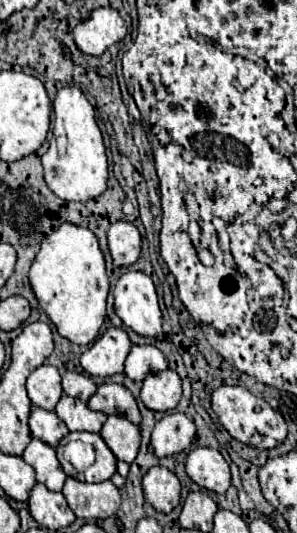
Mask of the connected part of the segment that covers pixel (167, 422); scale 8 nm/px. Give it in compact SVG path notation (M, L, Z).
M174 412L166 414L162 420L156 422L150 444L154 448L154 456L164 458L190 448L194 438L196 438L194 422L186 414Z

